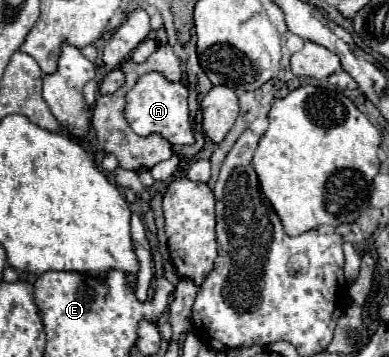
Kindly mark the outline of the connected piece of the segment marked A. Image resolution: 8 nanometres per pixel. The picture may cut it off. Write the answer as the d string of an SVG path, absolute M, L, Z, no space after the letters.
M157 71L145 73L137 79L135 87L127 93L123 115L131 125L131 129L141 137L157 133L165 137L171 145L193 145L195 119L189 113L187 97L189 97L189 89L183 81L169 81L163 73L157 73Z

